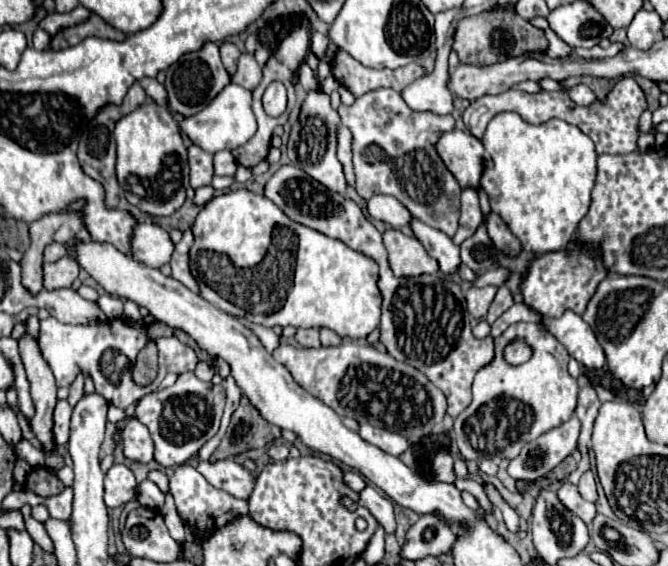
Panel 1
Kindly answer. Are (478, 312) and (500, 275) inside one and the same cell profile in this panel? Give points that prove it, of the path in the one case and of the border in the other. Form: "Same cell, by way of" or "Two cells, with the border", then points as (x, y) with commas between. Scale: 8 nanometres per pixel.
Two cells, with the border (474, 284), (478, 287), (488, 285), (498, 287)

